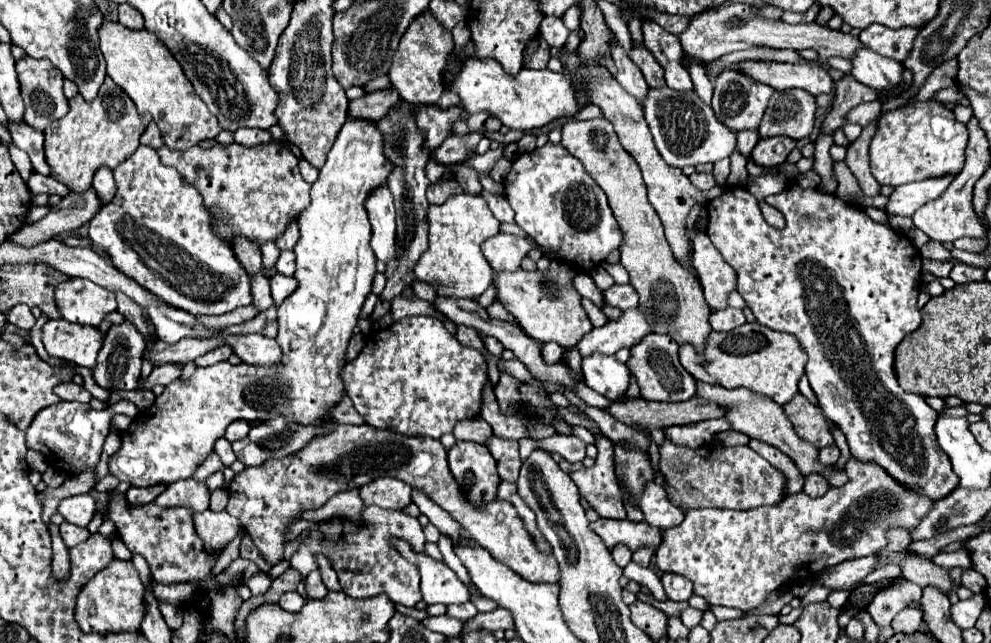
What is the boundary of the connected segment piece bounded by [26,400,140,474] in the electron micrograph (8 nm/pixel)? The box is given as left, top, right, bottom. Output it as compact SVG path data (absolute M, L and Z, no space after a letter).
M121 400L102 412L90 408L90 404L82 404L82 402L52 404L52 406L44 408L42 412L38 412L38 416L32 420L30 428L26 430L28 448L40 450L46 456L50 466L56 466L68 474L80 474L82 470L94 468L98 464L104 440L108 436L110 418L117 413L125 413L134 419L140 410L128 400Z

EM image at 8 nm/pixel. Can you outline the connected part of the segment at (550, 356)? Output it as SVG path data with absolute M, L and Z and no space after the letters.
M548 342L548 344L544 344L544 348L542 348L542 360L544 360L544 364L548 364L548 366L558 364L558 362L562 360L562 354L564 354L564 350L562 350L558 344L554 344L554 342Z

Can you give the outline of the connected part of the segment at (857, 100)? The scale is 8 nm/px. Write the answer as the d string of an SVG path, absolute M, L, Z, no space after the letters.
M846 74L844 78L840 78L836 82L836 100L828 112L828 116L824 118L822 130L826 130L828 134L832 134L836 128L844 126L844 116L850 108L862 104L862 102L870 102L876 100L876 90L860 84L852 74Z

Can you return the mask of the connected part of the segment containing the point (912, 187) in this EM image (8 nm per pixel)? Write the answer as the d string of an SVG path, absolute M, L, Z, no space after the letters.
M950 174L950 176L938 176L938 178L926 178L926 180L902 184L894 188L886 212L898 216L912 216L926 202L940 198L954 178L956 176Z

